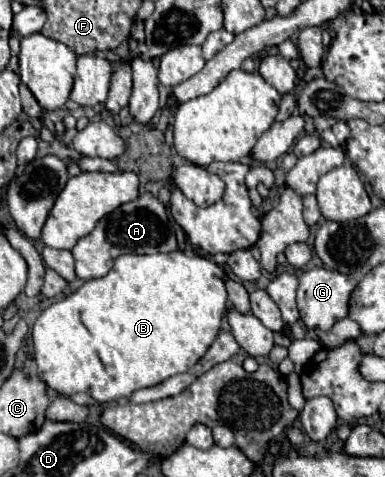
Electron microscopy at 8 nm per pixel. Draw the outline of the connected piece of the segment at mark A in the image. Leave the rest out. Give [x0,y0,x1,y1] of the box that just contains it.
[72,193,178,281]

